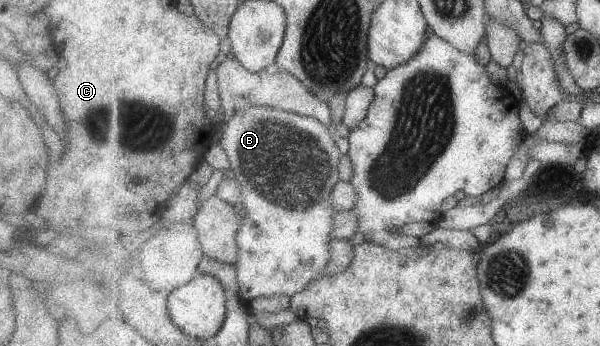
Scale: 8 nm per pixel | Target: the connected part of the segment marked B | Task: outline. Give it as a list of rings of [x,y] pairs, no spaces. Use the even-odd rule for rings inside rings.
[[[251,105],[248,110],[241,110],[234,115],[224,128],[224,133],[219,138],[223,150],[229,156],[231,169],[235,175],[234,180],[239,184],[239,192],[241,200],[247,206],[249,216],[243,220],[241,230],[237,230],[237,262],[235,262],[235,278],[239,284],[238,295],[240,300],[250,303],[257,298],[271,298],[271,296],[293,296],[299,294],[301,290],[305,290],[309,284],[313,284],[315,280],[321,277],[321,270],[325,270],[327,262],[331,258],[331,250],[329,242],[331,242],[331,230],[333,230],[334,218],[337,210],[333,208],[333,190],[339,180],[339,162],[341,162],[341,150],[337,146],[336,136],[330,127],[323,124],[313,117],[301,116],[293,112],[285,112],[285,110],[277,108],[267,108],[265,106]]]

